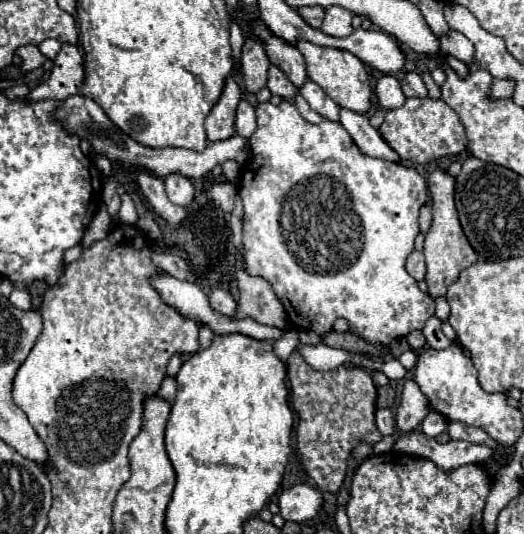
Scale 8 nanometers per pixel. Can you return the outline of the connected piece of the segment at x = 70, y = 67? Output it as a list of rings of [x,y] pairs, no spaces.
[[[63,45],[59,55],[55,57],[55,67],[49,79],[29,91],[25,97],[27,103],[37,103],[45,99],[65,101],[71,95],[79,93],[79,87],[85,79],[83,57],[75,45]]]

